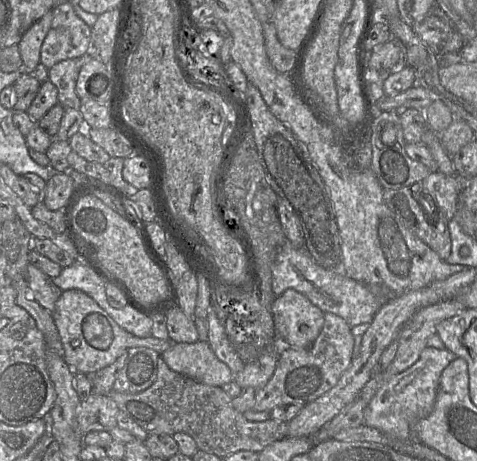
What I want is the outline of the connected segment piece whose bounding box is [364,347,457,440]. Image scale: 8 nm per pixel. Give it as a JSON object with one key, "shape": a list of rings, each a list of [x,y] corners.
{"shape":[[[426,347],[415,364],[393,376],[374,395],[364,412],[364,425],[400,440],[414,439],[414,427],[433,410],[443,370],[457,358],[448,349]]]}

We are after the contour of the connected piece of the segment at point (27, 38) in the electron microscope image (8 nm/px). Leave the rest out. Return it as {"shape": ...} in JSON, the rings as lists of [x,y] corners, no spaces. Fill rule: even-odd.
{"shape":[[[49,11],[26,31],[18,43],[23,69],[27,72],[32,72],[41,63],[41,47],[51,27],[52,19],[53,13]]]}

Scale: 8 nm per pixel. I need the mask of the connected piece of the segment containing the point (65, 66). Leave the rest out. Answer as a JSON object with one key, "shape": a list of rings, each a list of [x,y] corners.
{"shape":[[[86,53],[81,57],[67,59],[56,63],[48,69],[48,81],[58,90],[58,104],[64,108],[79,110],[81,99],[76,93],[75,86],[81,67],[95,55]]]}

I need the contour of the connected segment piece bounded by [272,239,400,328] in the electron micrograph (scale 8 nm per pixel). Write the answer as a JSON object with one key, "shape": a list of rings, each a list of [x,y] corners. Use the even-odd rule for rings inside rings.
{"shape":[[[286,239],[286,242],[279,250],[273,263],[272,292],[276,297],[278,297],[289,288],[304,294],[324,313],[329,312],[340,316],[349,324],[351,328],[363,323],[370,324],[378,310],[385,303],[390,301],[394,296],[400,296],[392,294],[385,287],[367,286],[366,284],[361,284],[360,282],[348,277],[344,272],[333,272],[328,270],[316,263],[305,248],[295,248],[290,241]]]}

